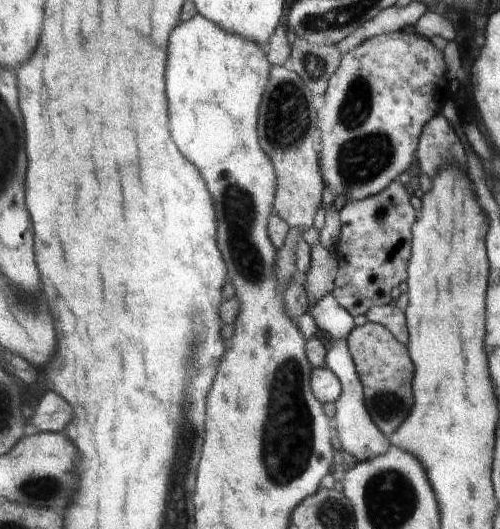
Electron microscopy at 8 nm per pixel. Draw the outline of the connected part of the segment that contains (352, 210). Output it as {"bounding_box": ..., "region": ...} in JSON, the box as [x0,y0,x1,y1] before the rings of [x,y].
{"bounding_box":[333,181,414,318],"region":[[[398,181],[385,191],[360,201],[348,201],[339,211],[340,240],[336,250],[338,271],[333,296],[342,308],[354,318],[366,315],[370,308],[388,305],[390,290],[406,280],[406,262],[410,260],[410,228],[413,228],[414,210],[410,196]]]}

